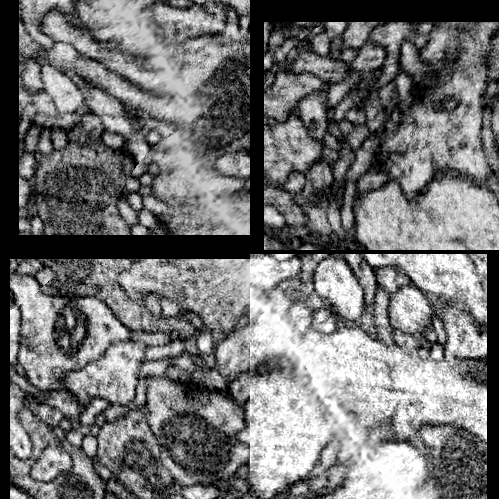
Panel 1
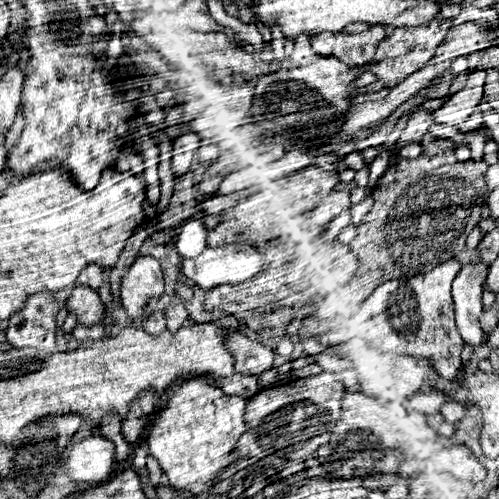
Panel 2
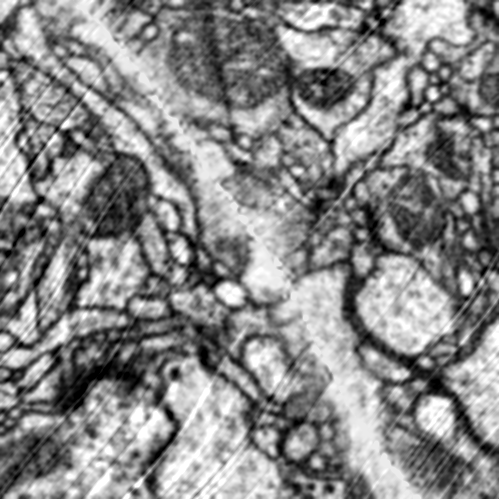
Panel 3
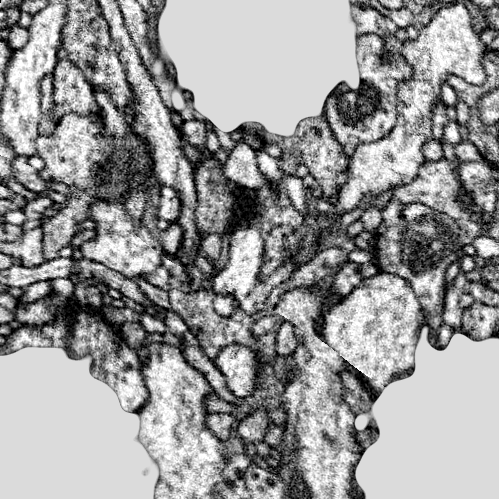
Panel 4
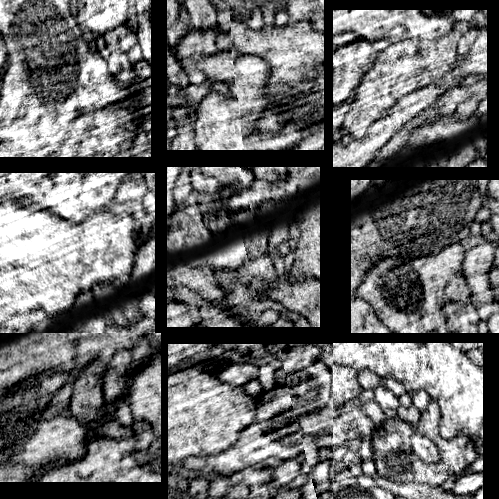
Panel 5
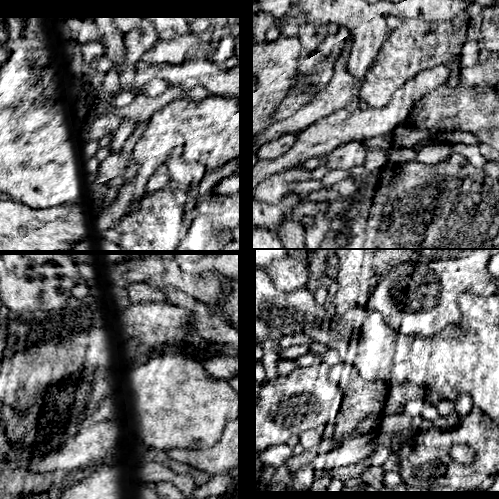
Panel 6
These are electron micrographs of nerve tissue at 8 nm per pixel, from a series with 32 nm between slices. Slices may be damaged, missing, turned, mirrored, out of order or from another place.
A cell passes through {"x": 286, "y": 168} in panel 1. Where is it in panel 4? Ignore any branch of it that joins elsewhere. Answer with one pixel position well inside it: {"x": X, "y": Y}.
{"x": 127, "y": 245}

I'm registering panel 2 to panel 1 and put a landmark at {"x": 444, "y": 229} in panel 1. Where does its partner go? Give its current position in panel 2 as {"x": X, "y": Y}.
{"x": 60, "y": 219}

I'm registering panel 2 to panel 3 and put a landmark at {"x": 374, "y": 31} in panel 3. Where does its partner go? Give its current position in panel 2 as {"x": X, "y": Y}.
{"x": 462, "y": 350}

